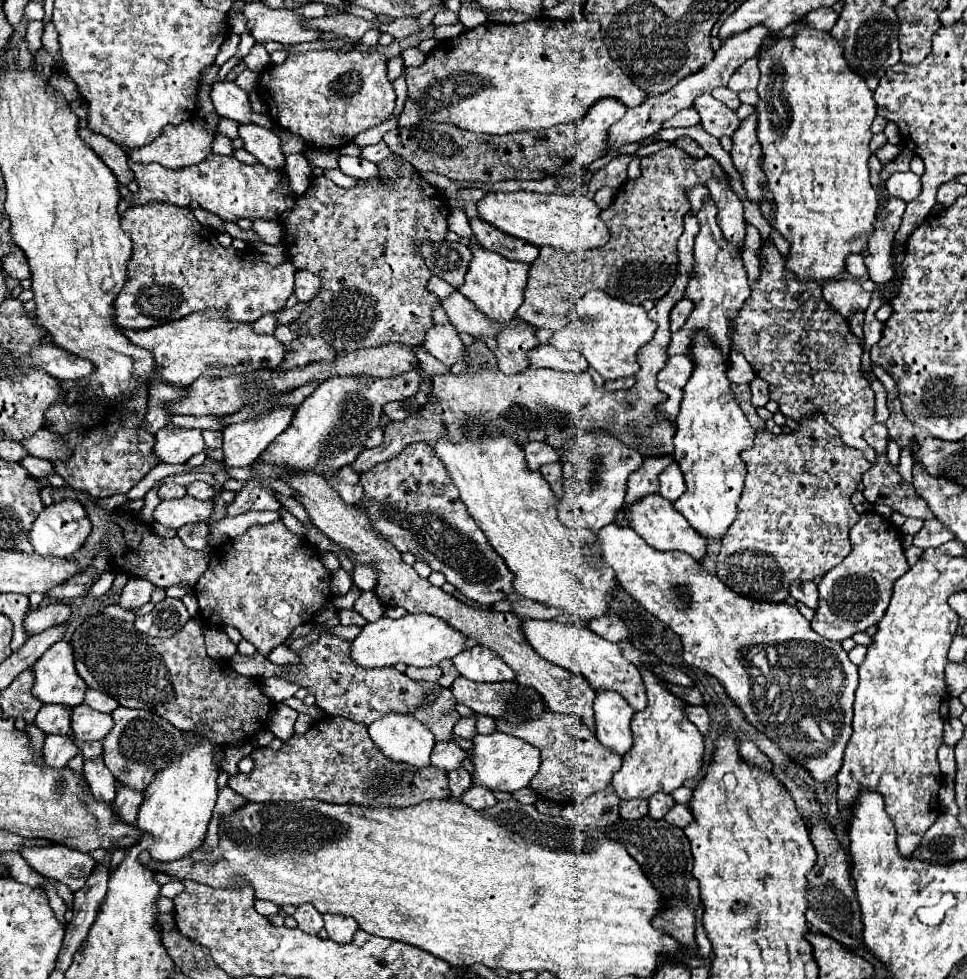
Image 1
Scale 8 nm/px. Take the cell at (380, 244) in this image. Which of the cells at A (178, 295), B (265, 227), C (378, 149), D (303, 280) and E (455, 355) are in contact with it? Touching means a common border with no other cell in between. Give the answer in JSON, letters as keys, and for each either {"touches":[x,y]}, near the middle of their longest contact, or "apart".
{"A":{"touches":[292,264]},"B":{"touches":[283,233]},"C":{"touches":[384,159]},"D":{"touches":[315,277]},"E":{"touches":[426,333]}}

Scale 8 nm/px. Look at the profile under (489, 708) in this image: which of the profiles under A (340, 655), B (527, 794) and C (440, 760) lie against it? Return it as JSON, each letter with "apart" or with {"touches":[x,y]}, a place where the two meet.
{"A":{"touches":[452,695]},"B":"apart","C":"apart"}

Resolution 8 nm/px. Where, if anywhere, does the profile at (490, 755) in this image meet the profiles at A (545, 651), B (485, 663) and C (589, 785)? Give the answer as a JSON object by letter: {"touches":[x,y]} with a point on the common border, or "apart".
{"A":"apart","B":"apart","C":{"touches":[530,744]}}

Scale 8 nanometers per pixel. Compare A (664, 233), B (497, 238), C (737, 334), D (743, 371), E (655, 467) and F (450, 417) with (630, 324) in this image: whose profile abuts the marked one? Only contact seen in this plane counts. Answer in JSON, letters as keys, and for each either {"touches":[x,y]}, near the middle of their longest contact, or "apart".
{"A":{"touches":[595,290]},"B":"apart","C":"apart","D":"apart","E":"apart","F":{"touches":[647,342]}}

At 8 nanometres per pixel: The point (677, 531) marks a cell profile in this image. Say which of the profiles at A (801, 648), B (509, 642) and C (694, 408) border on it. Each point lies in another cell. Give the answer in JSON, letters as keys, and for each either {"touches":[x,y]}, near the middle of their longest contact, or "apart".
{"A":{"touches":[663,550]},"B":"apart","C":{"touches":[689,522]}}

